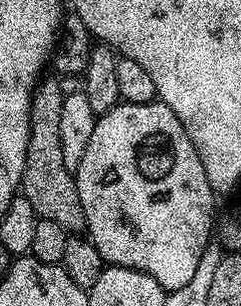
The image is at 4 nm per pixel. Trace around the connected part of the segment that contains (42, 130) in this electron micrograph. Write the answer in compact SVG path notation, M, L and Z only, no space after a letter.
M43 77L34 88L30 101L30 139L26 153L26 171L22 174L21 193L31 204L38 218L47 218L67 232L86 229L84 208L80 204L75 175L64 164L64 148L60 148L60 108L66 94L57 77Z

